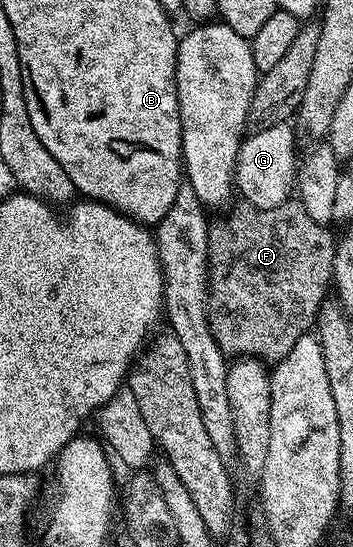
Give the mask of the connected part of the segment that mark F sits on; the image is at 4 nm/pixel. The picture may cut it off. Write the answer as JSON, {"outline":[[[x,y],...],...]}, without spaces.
{"outline":[[[288,200],[282,202],[277,208],[265,208],[259,210],[256,206],[246,204],[232,205],[231,215],[223,218],[219,223],[212,225],[209,230],[209,245],[207,247],[207,292],[209,295],[209,317],[211,319],[211,331],[217,340],[224,356],[231,360],[241,358],[257,358],[264,364],[274,364],[280,362],[285,356],[289,356],[289,351],[301,336],[308,333],[316,325],[319,316],[319,307],[323,305],[327,295],[327,286],[332,285],[335,272],[335,247],[337,245],[336,235],[331,235],[327,231],[328,227],[324,223],[313,220],[309,212],[299,205],[298,201]]]}

